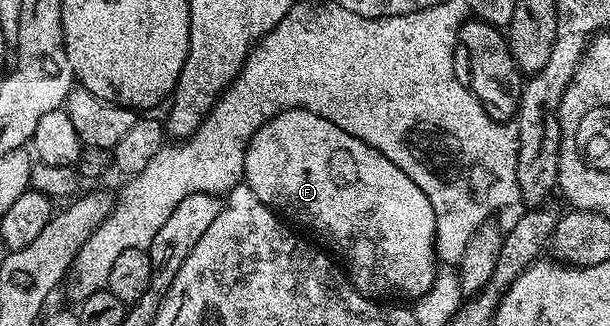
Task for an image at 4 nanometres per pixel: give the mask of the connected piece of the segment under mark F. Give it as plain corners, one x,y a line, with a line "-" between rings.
298,108
296,110
285,110
269,119
269,121
264,122
259,128
259,132
255,132
255,136
249,141
249,147
245,150
245,176
243,182
244,185
251,188
251,192
255,192
255,196
259,196
259,200
263,200
263,204
269,207
270,210
280,212
290,223
298,222
299,225
306,226
314,234
312,237
330,255
340,259
349,275
349,281
353,283
353,288
358,290
360,294
365,294
374,300
409,300
405,298
416,300
423,297
427,292
427,288
431,288
439,265
435,208
431,208
431,200
427,200
427,196
423,196
423,188
419,188
419,184
415,184
415,180
411,180
411,176
407,176
407,172
403,172
395,164
391,164
391,160
387,160
387,156
383,156
363,140
359,140
355,136
343,132
343,128
331,124
331,120
327,120
310,110

